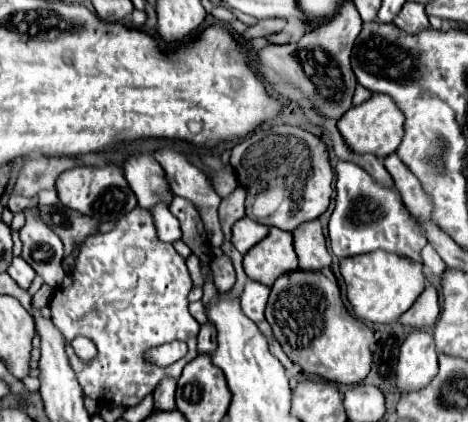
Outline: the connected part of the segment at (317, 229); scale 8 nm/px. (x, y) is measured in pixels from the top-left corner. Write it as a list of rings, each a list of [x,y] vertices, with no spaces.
[[[317,219],[297,227],[297,231],[293,231],[293,241],[295,241],[295,253],[299,257],[299,269],[319,271],[331,265],[331,255],[327,251],[323,227]]]

